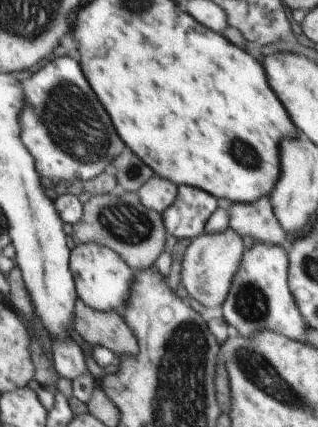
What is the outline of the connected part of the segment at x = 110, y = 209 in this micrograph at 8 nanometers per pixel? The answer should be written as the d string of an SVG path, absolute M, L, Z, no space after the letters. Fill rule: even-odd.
M125 192L121 195L105 193L91 196L83 204L83 217L72 226L71 237L76 244L95 242L113 249L132 270L143 271L153 266L167 243L167 233L162 215L141 205L137 192Z

